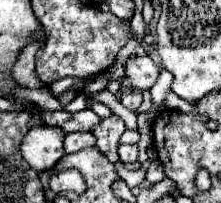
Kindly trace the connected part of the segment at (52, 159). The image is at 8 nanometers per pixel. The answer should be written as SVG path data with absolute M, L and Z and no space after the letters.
M33 126L21 142L23 158L37 172L51 170L65 156L63 136L65 132L59 128Z

